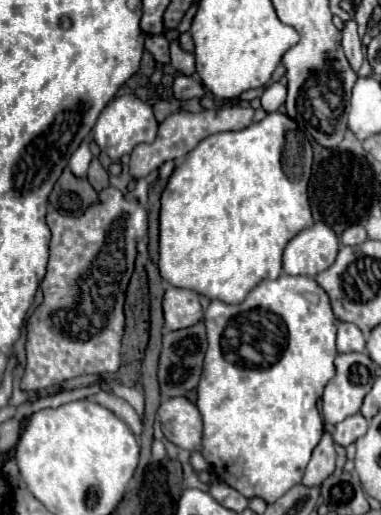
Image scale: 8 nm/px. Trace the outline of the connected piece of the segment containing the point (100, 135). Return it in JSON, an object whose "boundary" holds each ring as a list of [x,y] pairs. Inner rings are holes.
{"boundary":[[[135,93],[115,97],[105,111],[101,111],[95,127],[93,127],[93,141],[99,145],[103,153],[107,153],[113,161],[121,159],[123,155],[131,153],[139,143],[151,143],[157,135],[157,119],[153,117],[153,109],[149,103],[139,99]]]}

